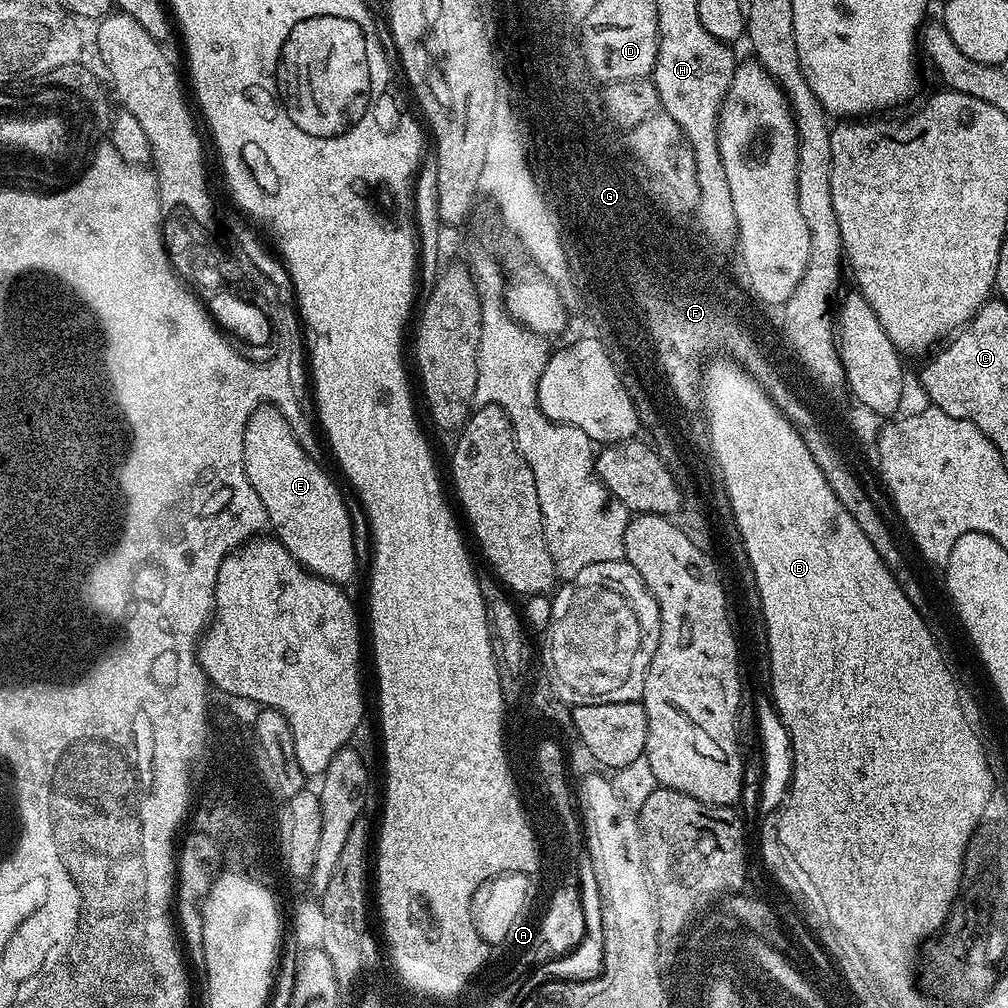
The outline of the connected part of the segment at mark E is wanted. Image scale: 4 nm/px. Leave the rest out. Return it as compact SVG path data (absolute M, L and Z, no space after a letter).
M258 406L246 422L244 431L244 469L248 484L254 486L256 498L262 502L275 539L295 558L300 565L332 584L347 585L347 580L356 572L356 536L352 533L352 516L344 505L340 488L311 460L309 449L303 448L292 433L286 418L275 406Z

